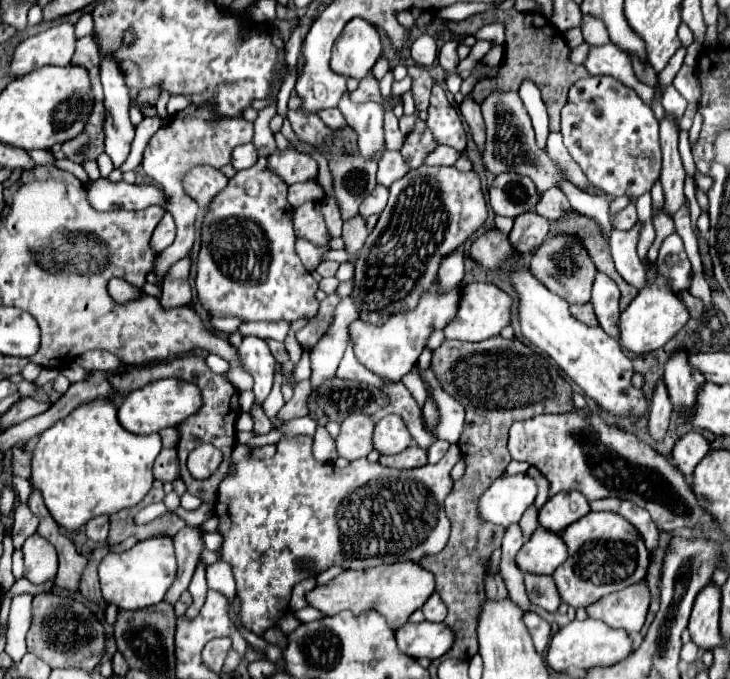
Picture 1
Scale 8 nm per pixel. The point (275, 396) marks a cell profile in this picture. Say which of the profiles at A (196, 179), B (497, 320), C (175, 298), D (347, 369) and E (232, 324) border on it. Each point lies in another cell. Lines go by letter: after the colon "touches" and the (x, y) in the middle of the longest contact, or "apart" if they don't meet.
A: apart
B: apart
C: apart
D: apart
E: apart

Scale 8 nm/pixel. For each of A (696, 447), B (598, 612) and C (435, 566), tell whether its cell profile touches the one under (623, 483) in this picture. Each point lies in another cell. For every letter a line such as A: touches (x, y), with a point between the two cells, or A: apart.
A: touches (675, 464)
B: apart
C: touches (526, 419)

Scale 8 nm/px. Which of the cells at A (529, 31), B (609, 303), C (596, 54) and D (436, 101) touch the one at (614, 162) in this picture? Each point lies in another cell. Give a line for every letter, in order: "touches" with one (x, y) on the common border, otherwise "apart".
A: touches (566, 99)
B: apart
C: touches (625, 85)
D: apart

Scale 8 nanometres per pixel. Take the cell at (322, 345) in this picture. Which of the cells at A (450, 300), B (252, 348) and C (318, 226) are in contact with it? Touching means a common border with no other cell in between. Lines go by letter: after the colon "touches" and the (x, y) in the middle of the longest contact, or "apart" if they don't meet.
A: touches (347, 329)
B: apart
C: apart

